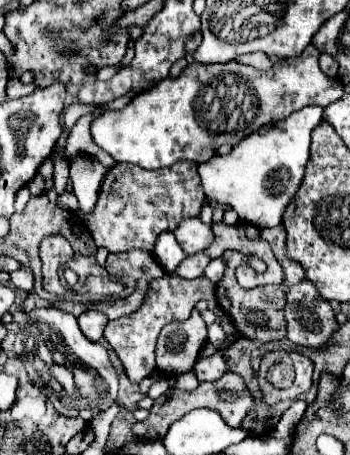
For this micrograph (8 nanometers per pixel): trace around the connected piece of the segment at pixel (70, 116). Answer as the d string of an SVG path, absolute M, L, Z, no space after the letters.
M71 104L67 110L65 110L65 132L71 132L71 128L75 126L75 122L83 116L83 114L89 114L89 112L93 112L95 110L95 106L85 106L85 104Z

